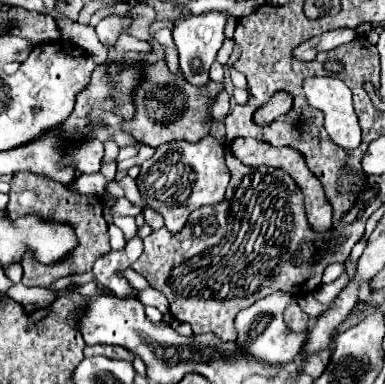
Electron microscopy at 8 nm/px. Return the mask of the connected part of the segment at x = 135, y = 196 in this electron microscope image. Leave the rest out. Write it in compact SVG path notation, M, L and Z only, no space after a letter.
M125 176L123 180L117 180L117 184L123 188L123 192L125 192L125 196L129 198L129 202L133 202L133 204L137 204L137 206L145 206L145 202L141 200L141 194L139 194L139 190L137 190L137 184L135 184L135 180L133 178L129 178L129 176Z

